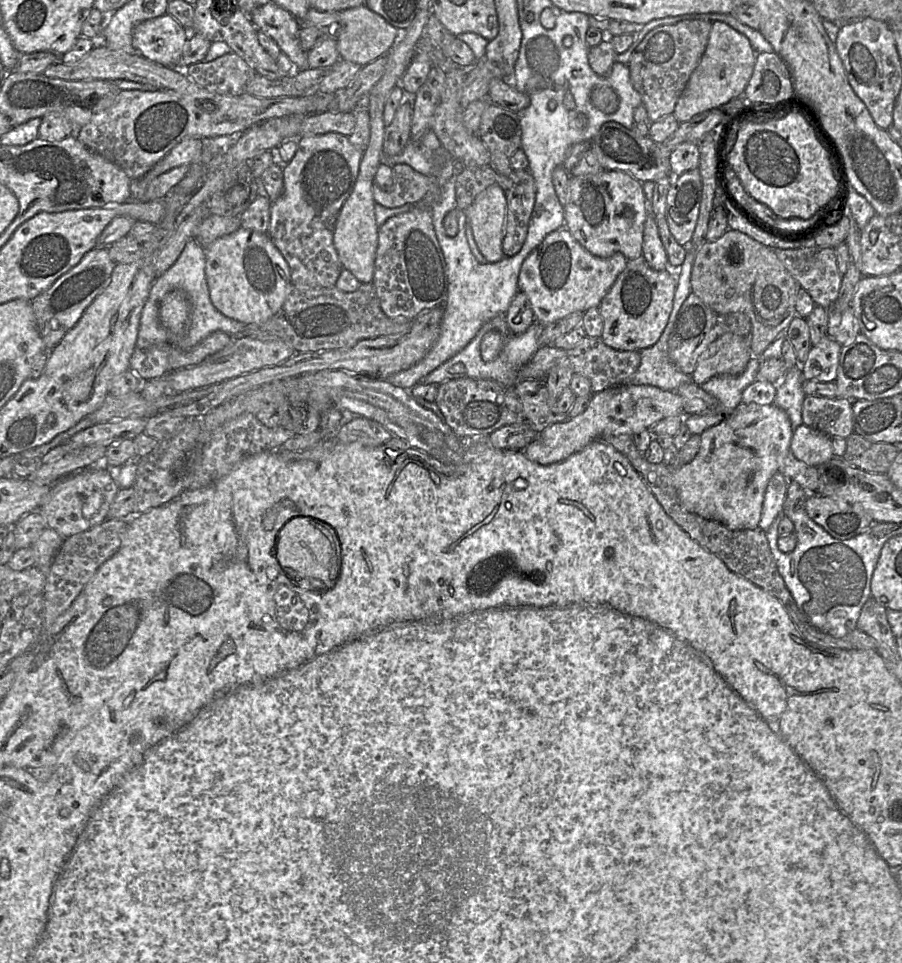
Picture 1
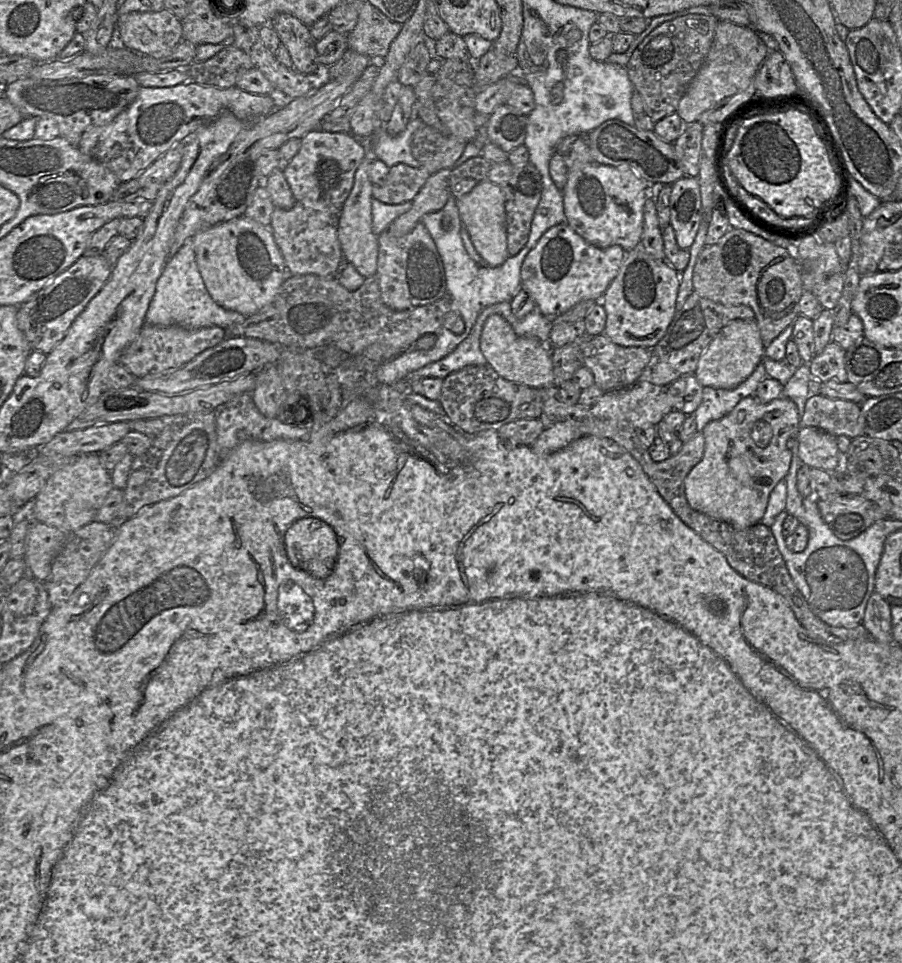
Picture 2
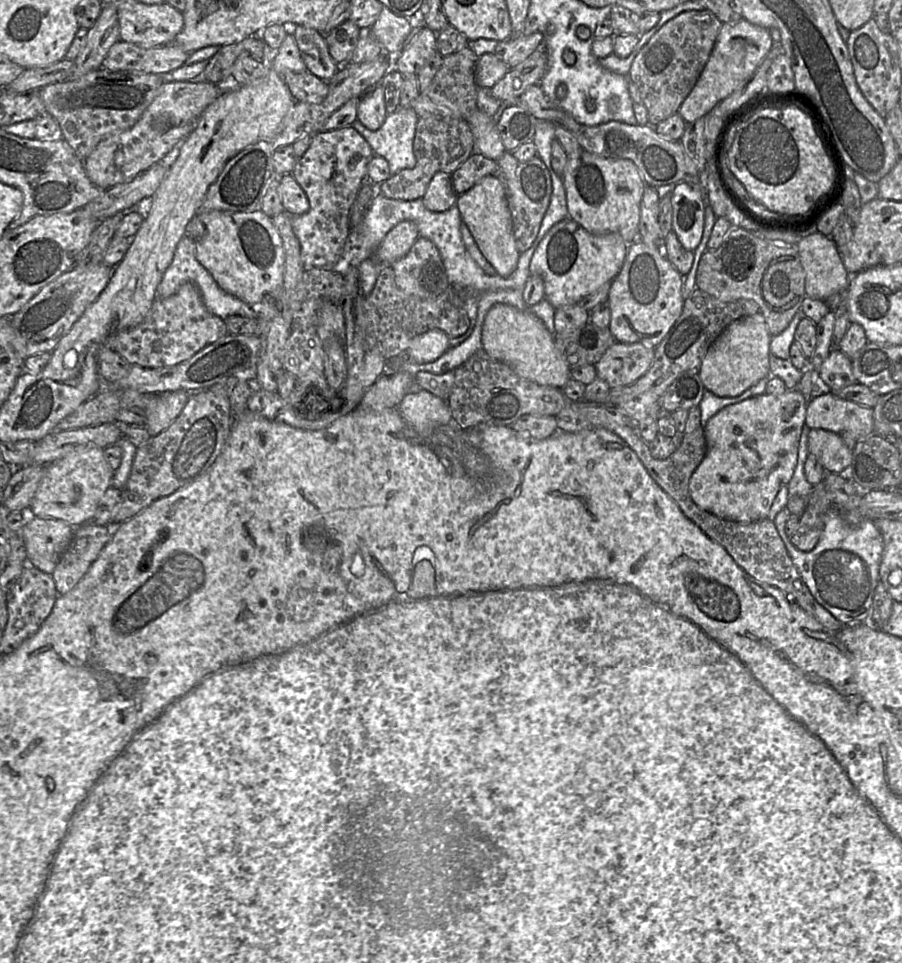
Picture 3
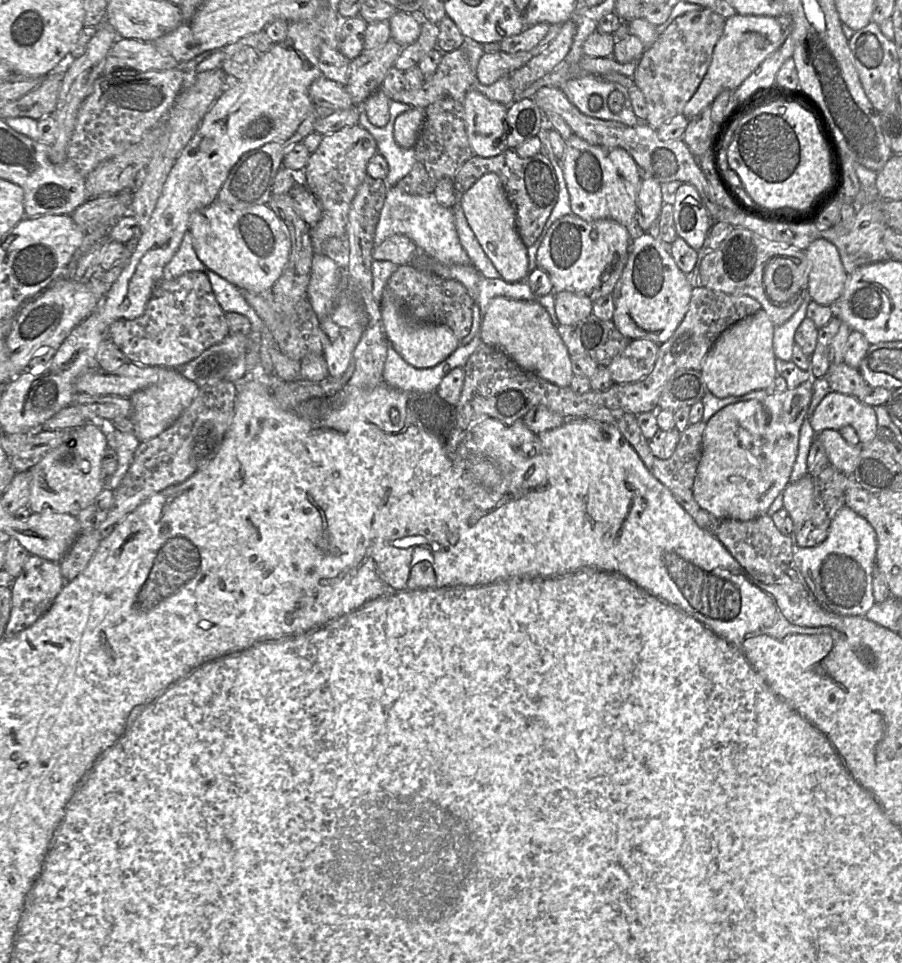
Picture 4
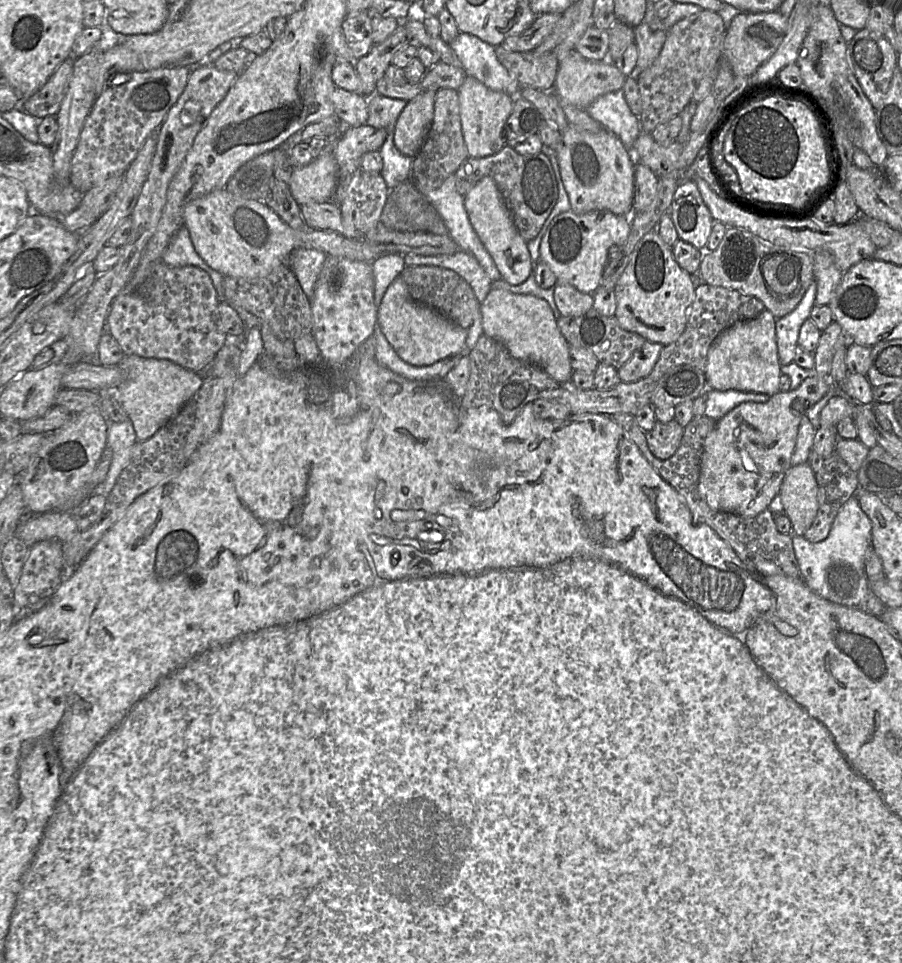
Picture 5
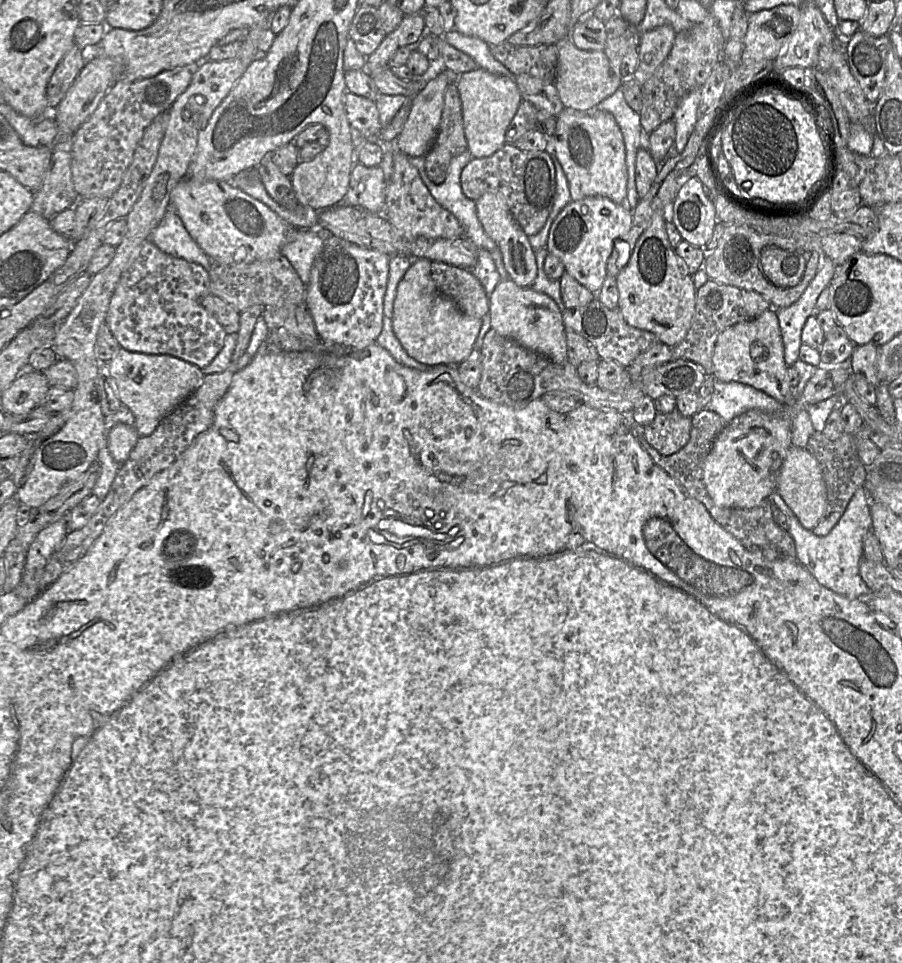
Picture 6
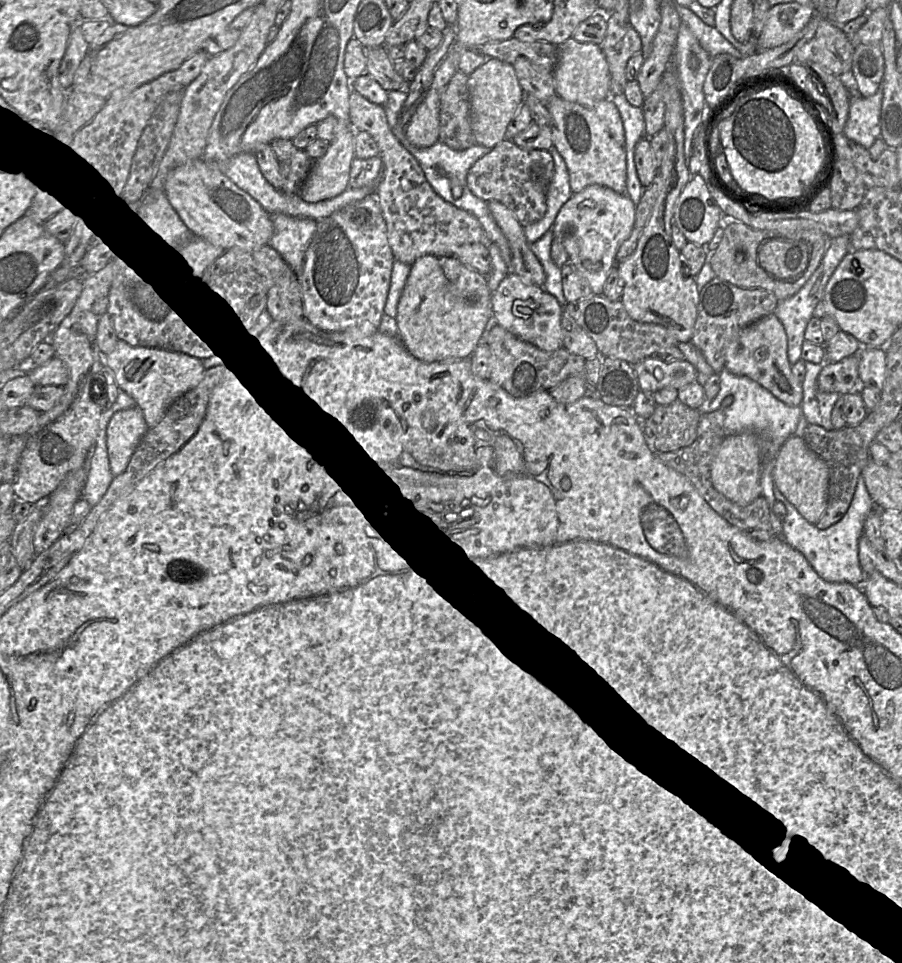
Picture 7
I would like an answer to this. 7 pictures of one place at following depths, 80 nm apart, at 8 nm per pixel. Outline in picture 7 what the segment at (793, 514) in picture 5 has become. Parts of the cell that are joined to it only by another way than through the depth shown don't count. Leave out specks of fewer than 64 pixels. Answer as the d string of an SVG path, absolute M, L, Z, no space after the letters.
M791 435L776 455L773 470L774 484L798 512L816 525L823 516L828 502L829 468L814 453L803 437Z

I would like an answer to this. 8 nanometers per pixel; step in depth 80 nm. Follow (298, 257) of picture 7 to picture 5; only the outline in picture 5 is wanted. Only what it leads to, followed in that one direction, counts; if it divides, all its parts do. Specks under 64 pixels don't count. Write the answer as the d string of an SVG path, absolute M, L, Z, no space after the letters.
M296 248L288 256L287 262L309 301L313 299L315 284L326 258L325 253L312 248Z

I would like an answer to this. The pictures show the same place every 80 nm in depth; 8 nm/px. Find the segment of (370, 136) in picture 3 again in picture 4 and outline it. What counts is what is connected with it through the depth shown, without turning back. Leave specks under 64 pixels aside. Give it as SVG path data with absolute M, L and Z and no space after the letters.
M389 100L389 119L382 127L373 125L362 108L360 109L358 124L375 138L377 152L385 158L388 164L388 173L385 181L389 187L395 186L399 180L406 176L415 162L414 148L401 147L397 144L393 135L396 118L410 108L411 106L408 104Z

